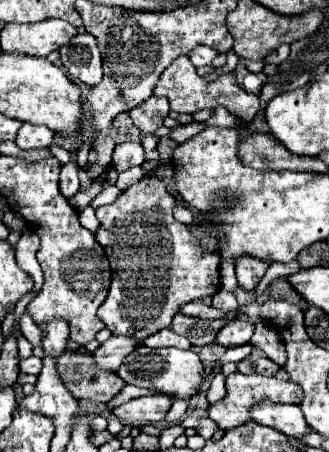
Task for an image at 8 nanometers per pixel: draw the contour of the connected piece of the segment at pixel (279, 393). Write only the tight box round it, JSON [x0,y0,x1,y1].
[209,371,303,431]

